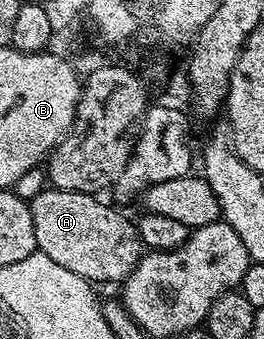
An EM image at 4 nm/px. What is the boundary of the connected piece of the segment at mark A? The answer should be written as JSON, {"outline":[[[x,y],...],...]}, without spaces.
{"outline":[[[52,186],[45,190],[28,199],[38,251],[52,257],[56,265],[64,265],[64,269],[72,269],[72,273],[90,280],[91,284],[118,285],[125,281],[144,254],[137,222],[121,215],[117,206],[101,203],[98,195]]]}

